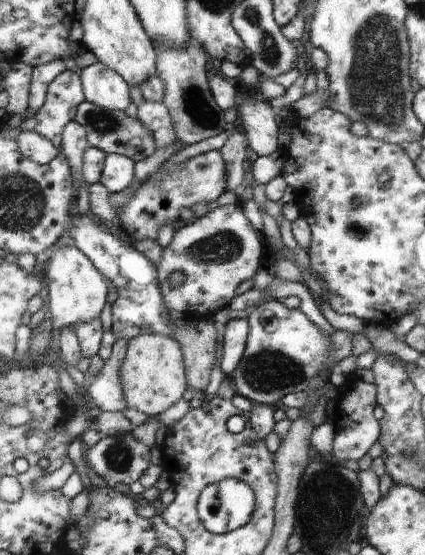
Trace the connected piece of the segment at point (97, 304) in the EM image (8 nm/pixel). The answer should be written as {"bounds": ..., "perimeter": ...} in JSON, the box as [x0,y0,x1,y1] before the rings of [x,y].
{"bounds":[43,246,108,330],"perimeter":[[[73,246],[59,248],[47,259],[43,273],[48,286],[48,315],[53,318],[55,330],[81,322],[91,322],[101,315],[106,304],[108,284],[82,251]]]}

